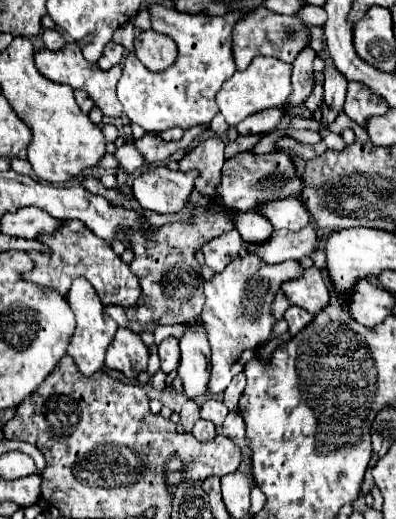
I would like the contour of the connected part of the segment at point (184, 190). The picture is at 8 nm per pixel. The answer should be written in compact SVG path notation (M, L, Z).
M156 167L134 179L132 193L140 207L146 211L178 213L190 201L196 177L196 171L182 173L168 167Z

